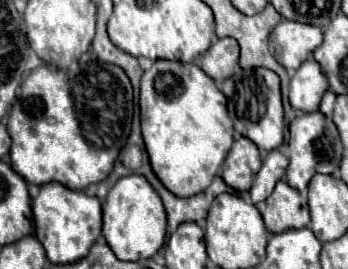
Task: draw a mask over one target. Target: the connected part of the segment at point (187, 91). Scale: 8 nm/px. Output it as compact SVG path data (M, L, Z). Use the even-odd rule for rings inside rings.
M159 59L141 77L141 131L149 163L177 197L191 197L211 185L225 161L235 133L227 115L227 99L197 65Z

